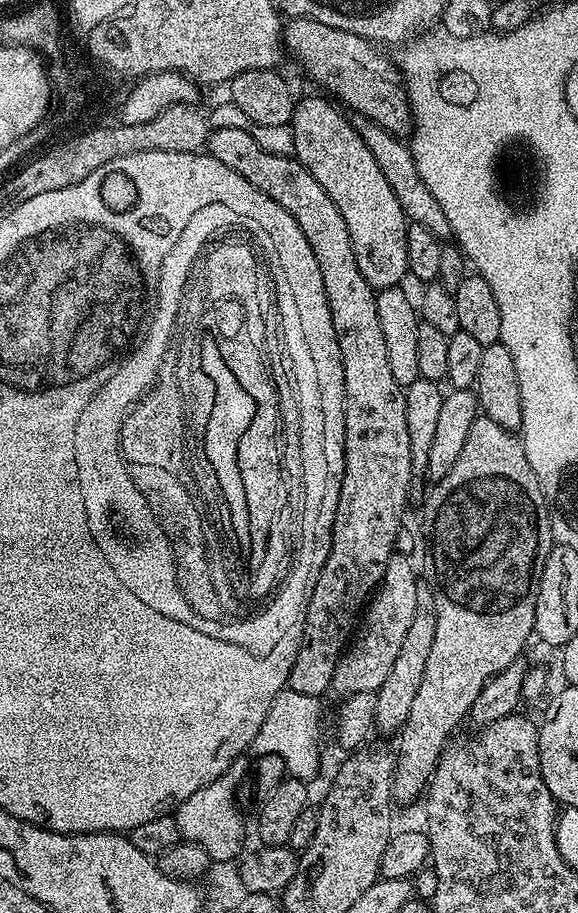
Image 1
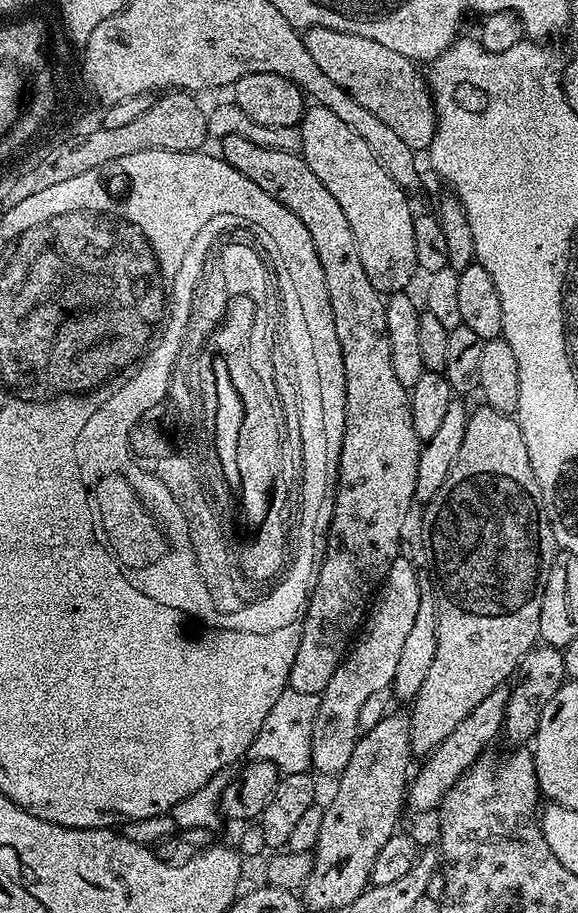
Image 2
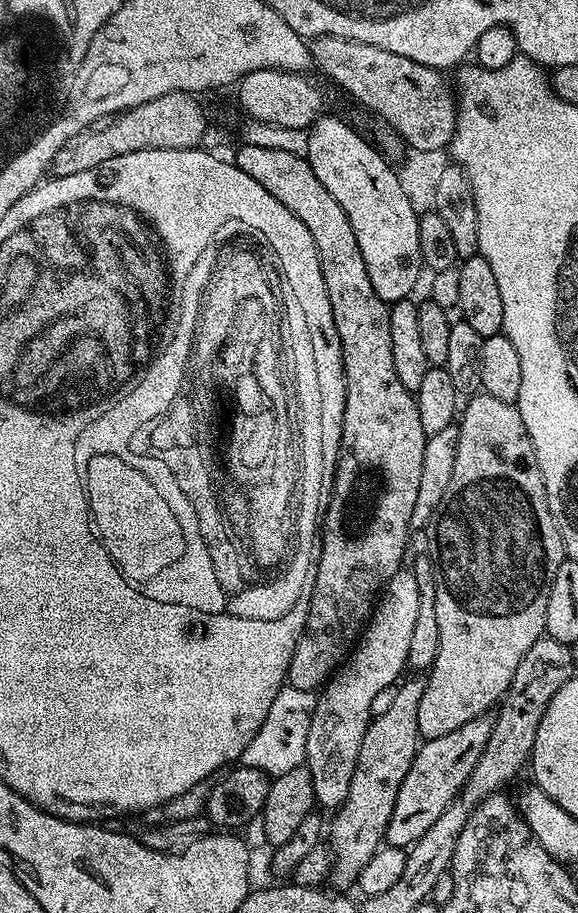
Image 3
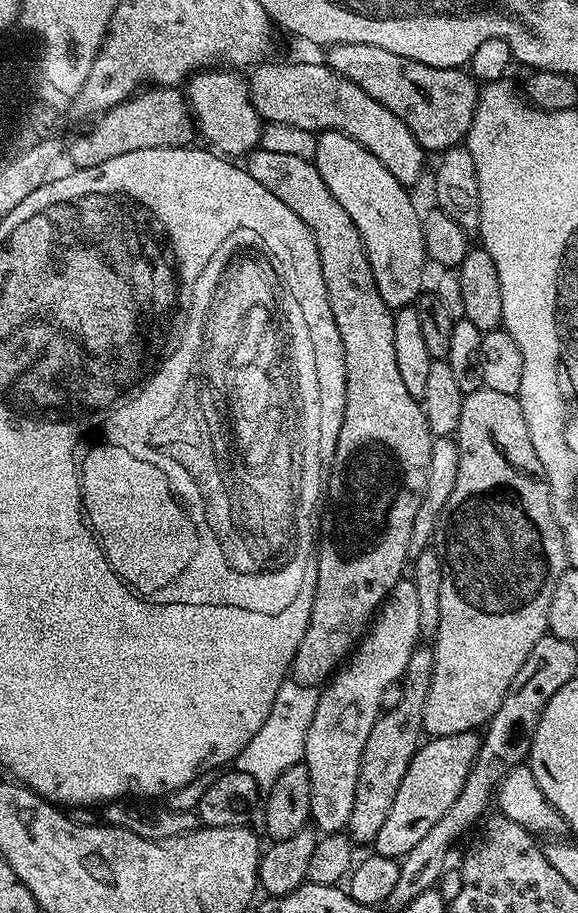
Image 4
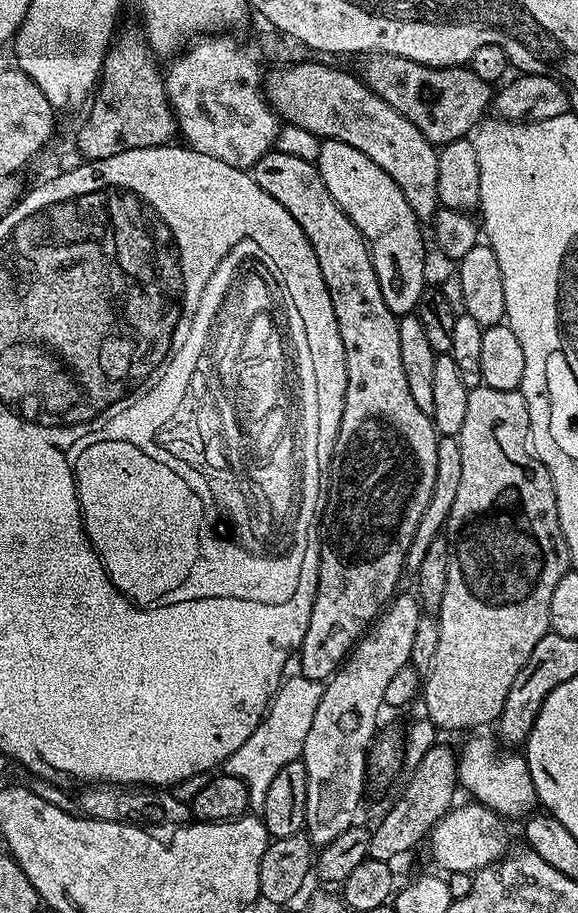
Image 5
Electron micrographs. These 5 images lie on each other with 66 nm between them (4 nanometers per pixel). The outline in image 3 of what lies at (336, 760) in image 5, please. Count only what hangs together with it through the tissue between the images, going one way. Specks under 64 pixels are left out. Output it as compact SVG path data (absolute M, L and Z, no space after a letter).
M402 566L394 578L390 578L376 600L370 618L358 640L364 648L353 647L347 659L332 673L317 695L314 718L310 718L306 766L314 782L316 803L321 809L335 810L346 798L350 778L354 778L358 750L362 750L362 738L374 719L374 697L382 686L396 684L401 679L400 671L405 671L410 654L410 637L414 621L418 618L418 581L411 570Z

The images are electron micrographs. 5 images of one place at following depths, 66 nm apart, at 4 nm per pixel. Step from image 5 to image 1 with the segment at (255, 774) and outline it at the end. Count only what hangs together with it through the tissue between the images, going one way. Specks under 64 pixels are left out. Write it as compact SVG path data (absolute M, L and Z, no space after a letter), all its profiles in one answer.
M285 687L270 702L270 710L254 734L250 752L253 757L262 754L278 754L284 763L284 771L291 779L312 782L320 772L320 719L324 716L321 697L298 694L298 690Z

